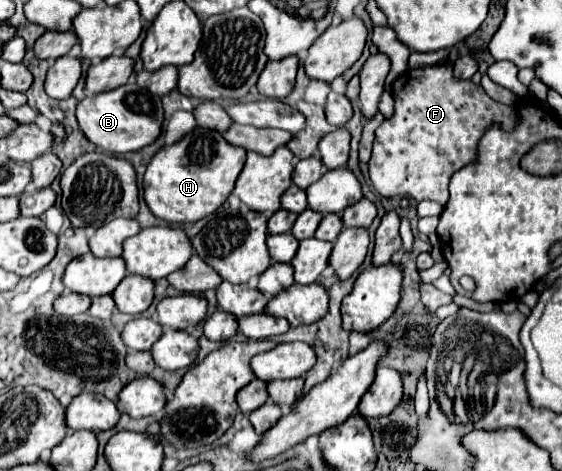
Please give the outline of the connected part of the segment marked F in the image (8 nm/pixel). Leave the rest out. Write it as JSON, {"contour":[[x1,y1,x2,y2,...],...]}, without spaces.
{"contour":[[442,63,434,67,420,67,420,69,408,69,400,79,392,85,392,97,394,97,394,115,390,119,384,119,384,123,376,129,374,139,374,151,370,159,370,179,374,189,382,197,412,197,416,201,438,201,440,205,446,205,448,201,448,181,454,171,460,167,472,163,476,159,476,145,478,139,484,135,484,129,498,121,504,131,510,131,516,123,516,111,514,107,502,105,488,97,480,85,474,85,472,81,456,79,452,73,452,67]]}

